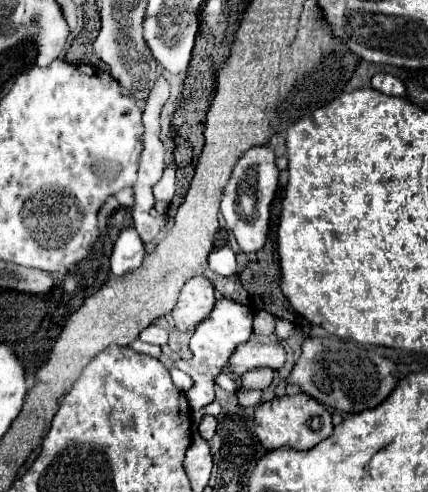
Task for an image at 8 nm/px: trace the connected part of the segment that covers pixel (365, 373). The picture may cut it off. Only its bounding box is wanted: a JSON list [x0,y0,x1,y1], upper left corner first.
[288,337,398,413]

